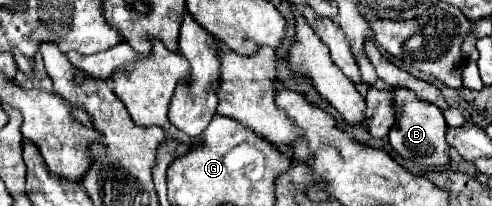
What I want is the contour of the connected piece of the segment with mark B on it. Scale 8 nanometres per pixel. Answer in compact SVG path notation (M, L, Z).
M405 88L395 90L395 108L397 108L397 124L389 132L389 144L393 146L393 150L403 158L409 158L421 166L449 164L451 146L445 142L447 122L443 118L443 112L435 104L417 98L413 92L407 92Z

